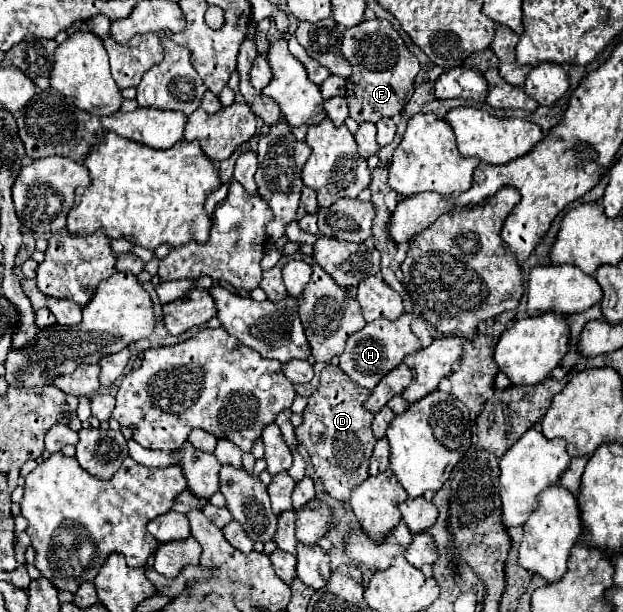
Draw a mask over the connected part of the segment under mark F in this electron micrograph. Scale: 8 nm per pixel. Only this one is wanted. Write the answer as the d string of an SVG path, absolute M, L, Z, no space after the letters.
M372 19L346 29L342 55L352 63L352 75L346 79L346 95L350 97L346 99L350 105L350 117L356 123L376 123L382 117L394 117L402 111L404 103L410 101L410 95L414 91L414 77L420 71L420 63L406 49L402 37L390 21Z

